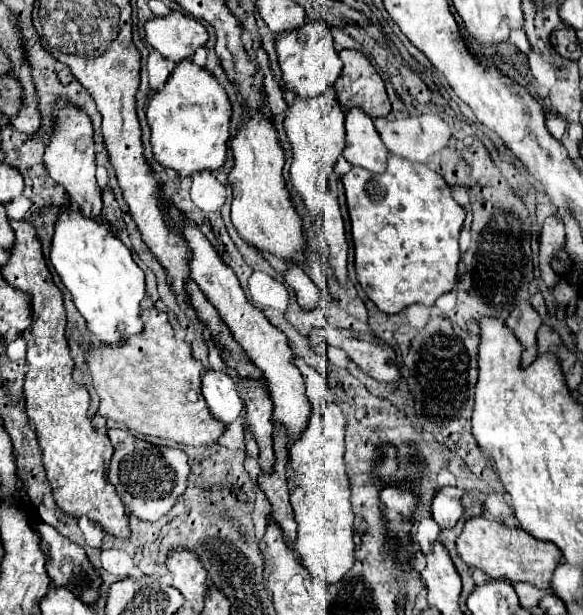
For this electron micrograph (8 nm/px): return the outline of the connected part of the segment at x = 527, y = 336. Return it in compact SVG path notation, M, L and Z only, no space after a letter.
M521 302L521 304L509 314L509 318L507 318L505 324L511 328L511 332L517 336L517 340L519 340L521 346L523 346L521 364L523 364L523 366L529 366L529 364L537 358L537 356L535 356L535 352L537 352L537 348L535 348L535 344L537 344L535 334L537 334L539 326L541 326L539 314L537 314L527 302Z

